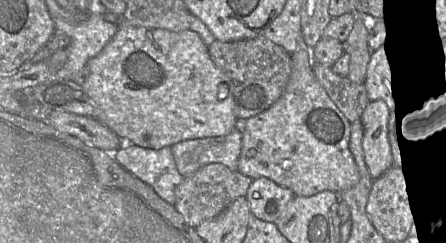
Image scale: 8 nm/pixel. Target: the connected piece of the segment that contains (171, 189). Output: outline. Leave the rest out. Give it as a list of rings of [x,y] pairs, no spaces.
[[[122,141],[112,156],[124,169],[152,187],[163,200],[175,203],[175,189],[184,177],[177,170],[170,146],[151,149]]]

